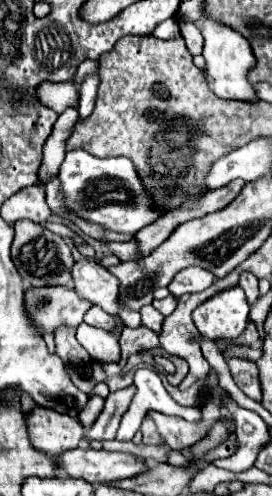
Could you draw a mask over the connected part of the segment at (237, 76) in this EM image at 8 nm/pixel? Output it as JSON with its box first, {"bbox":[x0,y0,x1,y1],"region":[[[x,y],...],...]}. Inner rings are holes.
{"bbox":[201,20,255,100],"region":[[[201,20],[201,32],[205,38],[203,44],[203,58],[205,58],[205,82],[219,98],[233,98],[233,100],[255,100],[253,86],[247,82],[247,70],[255,64],[255,56],[251,52],[249,42],[239,36],[235,30],[227,28],[225,24],[213,20]]]}

